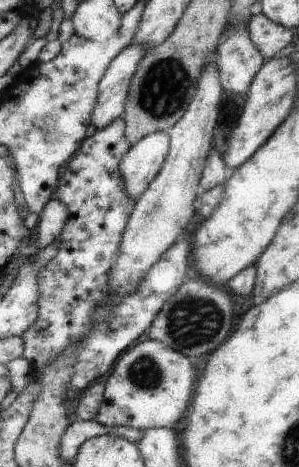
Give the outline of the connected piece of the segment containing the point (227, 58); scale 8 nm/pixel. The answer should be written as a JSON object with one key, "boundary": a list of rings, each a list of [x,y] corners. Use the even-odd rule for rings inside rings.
{"boundary":[[[229,23],[217,48],[218,69],[225,91],[246,95],[267,60],[250,37],[247,23]]]}

